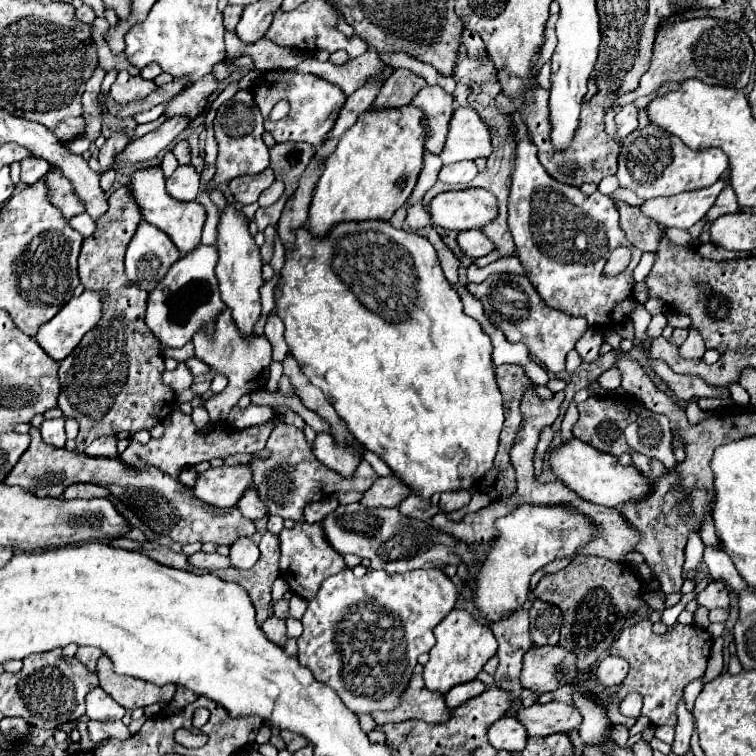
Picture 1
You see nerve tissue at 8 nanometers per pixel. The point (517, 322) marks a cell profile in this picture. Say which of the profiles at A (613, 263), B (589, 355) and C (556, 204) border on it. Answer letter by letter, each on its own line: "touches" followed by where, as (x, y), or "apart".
A: apart
B: touches (579, 337)
C: touches (551, 306)

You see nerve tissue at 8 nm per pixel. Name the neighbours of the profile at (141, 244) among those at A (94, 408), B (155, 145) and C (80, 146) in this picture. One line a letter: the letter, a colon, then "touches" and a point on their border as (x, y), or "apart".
A: touches (124, 261)
B: apart
C: apart

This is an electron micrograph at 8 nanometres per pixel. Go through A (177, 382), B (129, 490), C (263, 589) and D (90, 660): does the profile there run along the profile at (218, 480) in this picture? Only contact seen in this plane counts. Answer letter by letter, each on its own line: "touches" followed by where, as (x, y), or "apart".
A: apart
B: touches (210, 504)
C: apart
D: apart

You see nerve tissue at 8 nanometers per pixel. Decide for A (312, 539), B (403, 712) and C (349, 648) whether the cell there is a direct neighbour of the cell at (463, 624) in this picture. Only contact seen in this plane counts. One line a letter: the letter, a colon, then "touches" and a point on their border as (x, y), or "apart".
A: apart
B: touches (428, 688)
C: touches (435, 627)

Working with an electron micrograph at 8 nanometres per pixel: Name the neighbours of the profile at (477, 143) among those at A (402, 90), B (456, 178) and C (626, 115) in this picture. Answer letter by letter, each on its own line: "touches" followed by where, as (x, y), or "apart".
A: apart
B: touches (459, 160)
C: apart

